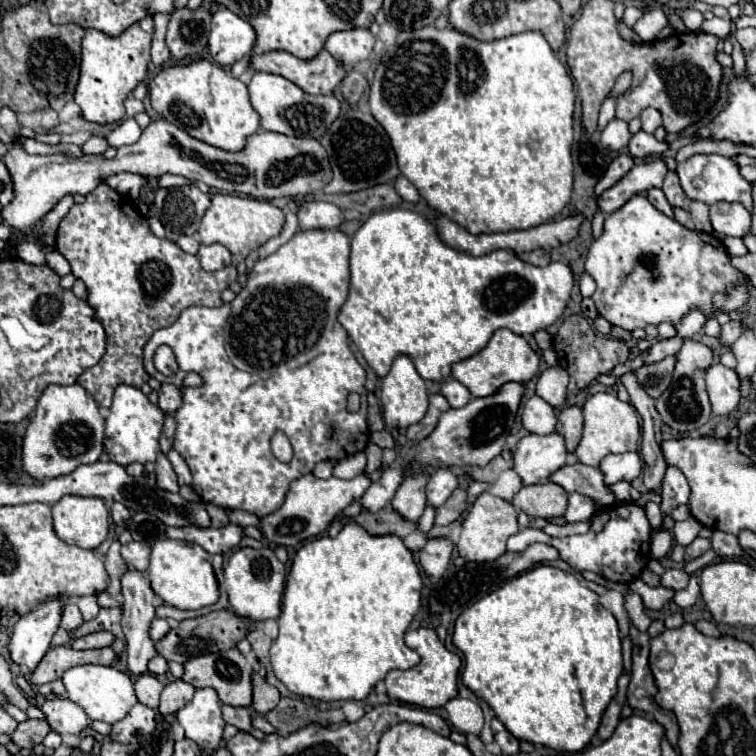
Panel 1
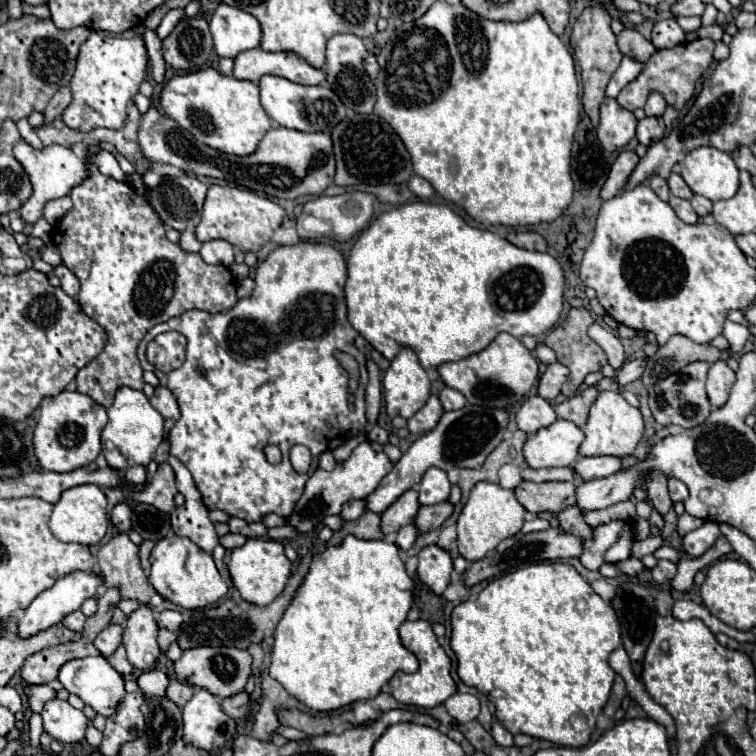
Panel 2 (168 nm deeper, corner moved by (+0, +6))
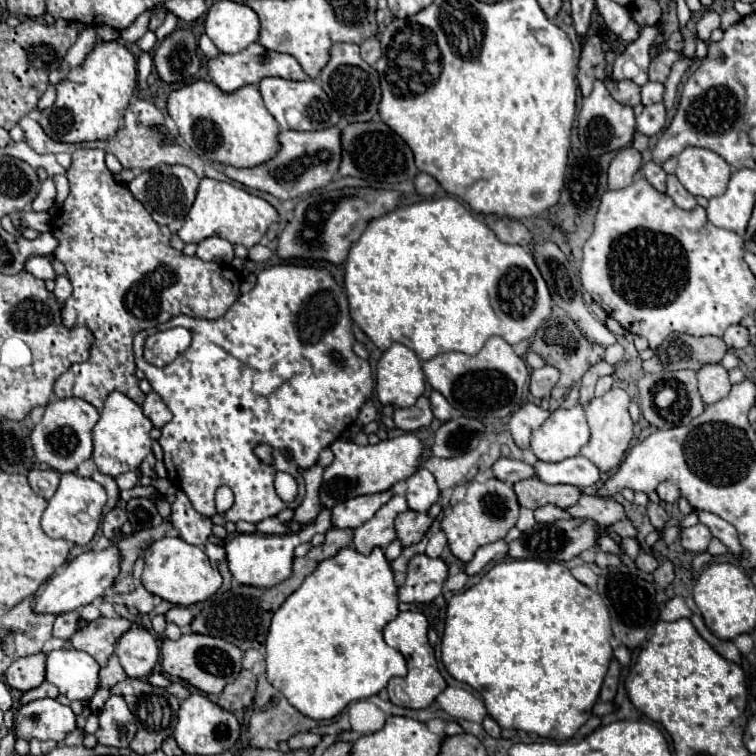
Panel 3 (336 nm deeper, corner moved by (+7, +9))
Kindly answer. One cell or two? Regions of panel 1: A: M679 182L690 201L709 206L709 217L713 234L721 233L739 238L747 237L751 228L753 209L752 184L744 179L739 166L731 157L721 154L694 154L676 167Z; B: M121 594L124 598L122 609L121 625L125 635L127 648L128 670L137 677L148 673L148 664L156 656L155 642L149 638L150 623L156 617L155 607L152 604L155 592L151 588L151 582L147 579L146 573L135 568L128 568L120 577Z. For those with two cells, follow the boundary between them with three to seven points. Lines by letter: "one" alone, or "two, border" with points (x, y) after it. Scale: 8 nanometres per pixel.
A: two, border (709, 207), (715, 201), (722, 200), (741, 203), (750, 211)
B: one

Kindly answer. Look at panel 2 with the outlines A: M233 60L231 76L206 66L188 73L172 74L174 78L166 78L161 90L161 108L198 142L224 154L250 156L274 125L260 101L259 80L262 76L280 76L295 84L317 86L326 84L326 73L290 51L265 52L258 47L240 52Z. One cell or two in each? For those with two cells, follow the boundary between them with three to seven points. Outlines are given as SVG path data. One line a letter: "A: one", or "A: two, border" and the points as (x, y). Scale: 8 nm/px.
A: two, border (233, 74), (237, 79), (248, 79), (258, 83)

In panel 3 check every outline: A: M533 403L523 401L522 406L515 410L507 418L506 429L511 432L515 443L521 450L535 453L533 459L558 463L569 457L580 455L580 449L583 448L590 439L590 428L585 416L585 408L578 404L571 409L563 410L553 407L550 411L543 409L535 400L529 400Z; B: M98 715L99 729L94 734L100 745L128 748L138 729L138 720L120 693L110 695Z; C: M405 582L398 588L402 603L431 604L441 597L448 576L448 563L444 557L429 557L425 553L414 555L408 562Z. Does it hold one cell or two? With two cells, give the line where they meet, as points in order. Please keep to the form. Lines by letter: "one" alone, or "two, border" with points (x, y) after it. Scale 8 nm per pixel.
A: two, border (550, 411), (548, 416), (530, 435), (529, 450)
B: one
C: one

